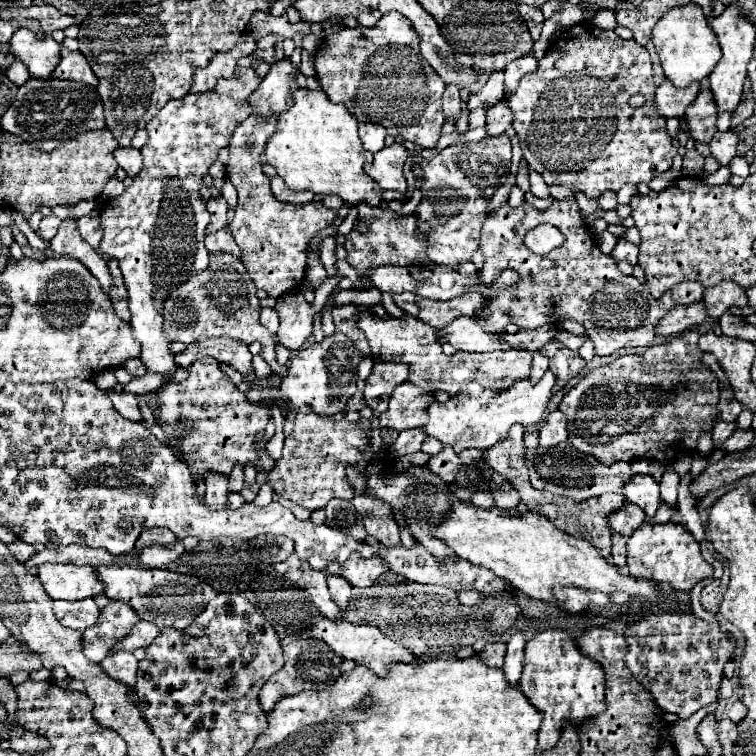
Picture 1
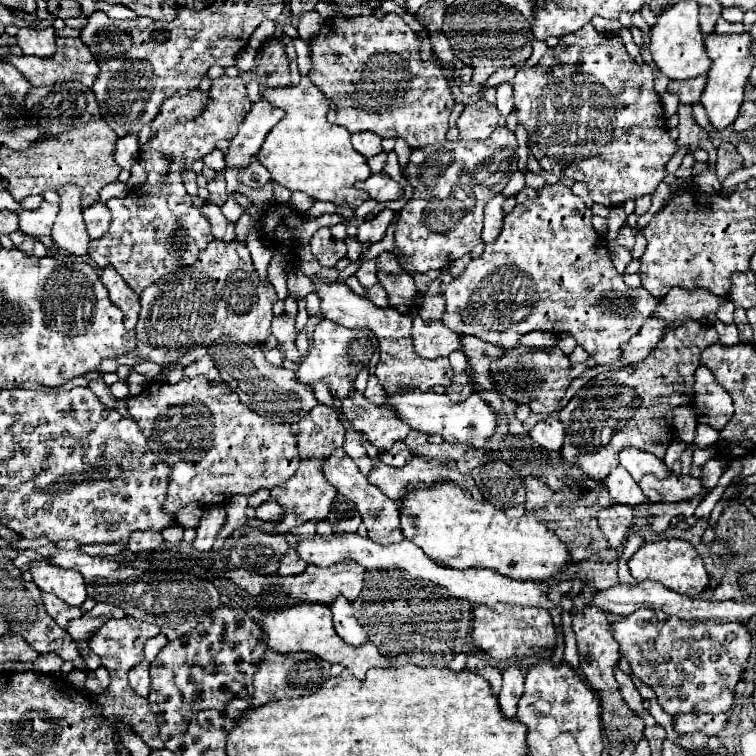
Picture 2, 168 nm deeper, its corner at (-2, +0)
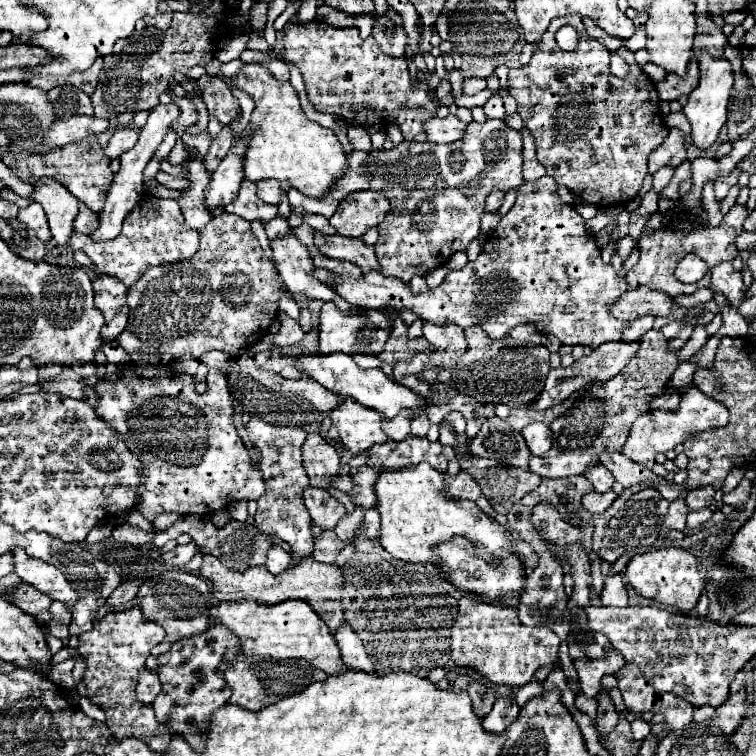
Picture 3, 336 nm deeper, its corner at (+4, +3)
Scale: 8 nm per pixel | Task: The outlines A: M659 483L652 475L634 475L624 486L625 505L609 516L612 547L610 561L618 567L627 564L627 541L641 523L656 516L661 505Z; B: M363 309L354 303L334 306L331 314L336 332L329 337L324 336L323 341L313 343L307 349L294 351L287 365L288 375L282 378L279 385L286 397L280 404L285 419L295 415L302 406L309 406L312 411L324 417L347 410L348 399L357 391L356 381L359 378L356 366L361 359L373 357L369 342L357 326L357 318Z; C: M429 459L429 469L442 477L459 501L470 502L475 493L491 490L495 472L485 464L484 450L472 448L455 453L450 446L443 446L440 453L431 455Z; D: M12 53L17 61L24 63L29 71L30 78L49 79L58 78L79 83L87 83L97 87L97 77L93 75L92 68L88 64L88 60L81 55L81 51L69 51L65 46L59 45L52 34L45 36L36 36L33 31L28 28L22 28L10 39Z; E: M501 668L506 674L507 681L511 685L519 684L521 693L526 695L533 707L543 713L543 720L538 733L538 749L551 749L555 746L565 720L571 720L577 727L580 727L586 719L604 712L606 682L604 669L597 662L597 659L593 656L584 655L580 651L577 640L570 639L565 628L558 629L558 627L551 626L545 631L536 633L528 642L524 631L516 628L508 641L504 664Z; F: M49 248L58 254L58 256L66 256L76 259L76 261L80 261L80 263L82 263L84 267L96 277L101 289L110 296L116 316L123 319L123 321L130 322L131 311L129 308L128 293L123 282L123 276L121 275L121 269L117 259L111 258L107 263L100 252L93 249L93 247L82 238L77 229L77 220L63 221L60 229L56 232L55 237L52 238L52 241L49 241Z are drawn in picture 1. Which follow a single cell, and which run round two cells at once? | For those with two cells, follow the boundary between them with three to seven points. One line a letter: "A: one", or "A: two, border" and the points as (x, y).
A: two, border (625, 502), (632, 502), (638, 506), (647, 518)
B: two, border (336, 332), (344, 334), (362, 358)
C: one
D: two, border (61, 46), (60, 58), (53, 70), (52, 77)
E: two, border (527, 642), (524, 645), (524, 659), (518, 679), (519, 683)
F: two, border (108, 263), (107, 267), (112, 281), (107, 293)

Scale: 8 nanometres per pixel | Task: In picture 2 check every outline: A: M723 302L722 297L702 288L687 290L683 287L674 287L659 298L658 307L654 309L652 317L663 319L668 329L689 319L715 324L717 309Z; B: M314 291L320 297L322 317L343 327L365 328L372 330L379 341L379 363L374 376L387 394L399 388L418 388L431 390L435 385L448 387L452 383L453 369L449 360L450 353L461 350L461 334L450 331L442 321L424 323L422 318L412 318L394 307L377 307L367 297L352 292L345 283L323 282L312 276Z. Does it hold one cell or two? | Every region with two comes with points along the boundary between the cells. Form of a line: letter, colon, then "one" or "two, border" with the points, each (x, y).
A: one
B: two, border (413, 318), (409, 331), (413, 350), (424, 358), (448, 356)

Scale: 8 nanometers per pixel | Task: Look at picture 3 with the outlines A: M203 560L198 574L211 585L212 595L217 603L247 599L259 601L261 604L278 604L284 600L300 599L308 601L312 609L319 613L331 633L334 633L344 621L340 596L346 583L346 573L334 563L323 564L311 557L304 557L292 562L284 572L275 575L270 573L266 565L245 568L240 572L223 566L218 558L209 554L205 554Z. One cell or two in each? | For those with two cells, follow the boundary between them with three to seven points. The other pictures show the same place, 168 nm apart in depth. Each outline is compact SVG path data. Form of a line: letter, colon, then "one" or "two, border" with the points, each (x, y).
A: one

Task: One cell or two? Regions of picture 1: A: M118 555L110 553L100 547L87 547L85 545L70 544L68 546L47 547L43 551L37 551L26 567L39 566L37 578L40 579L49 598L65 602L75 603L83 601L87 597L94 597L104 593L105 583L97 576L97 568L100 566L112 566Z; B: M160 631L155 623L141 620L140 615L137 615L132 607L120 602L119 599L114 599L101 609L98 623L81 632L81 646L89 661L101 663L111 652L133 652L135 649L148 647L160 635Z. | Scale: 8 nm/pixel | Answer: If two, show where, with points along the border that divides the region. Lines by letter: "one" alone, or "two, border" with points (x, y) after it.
A: two, border (38, 565), (49, 562), (78, 565), (92, 564), (97, 567)
B: two, border (141, 620), (111, 649), (112, 651)

